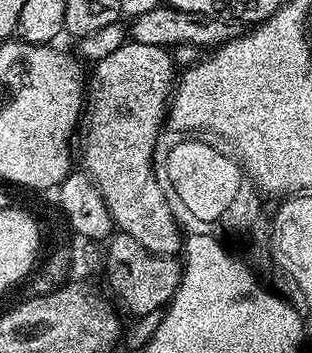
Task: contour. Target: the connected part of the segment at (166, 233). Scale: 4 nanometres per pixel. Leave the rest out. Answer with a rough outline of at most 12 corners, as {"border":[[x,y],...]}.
{"border":[[171,50],[93,62],[81,168],[117,232],[181,254],[154,148]]}

